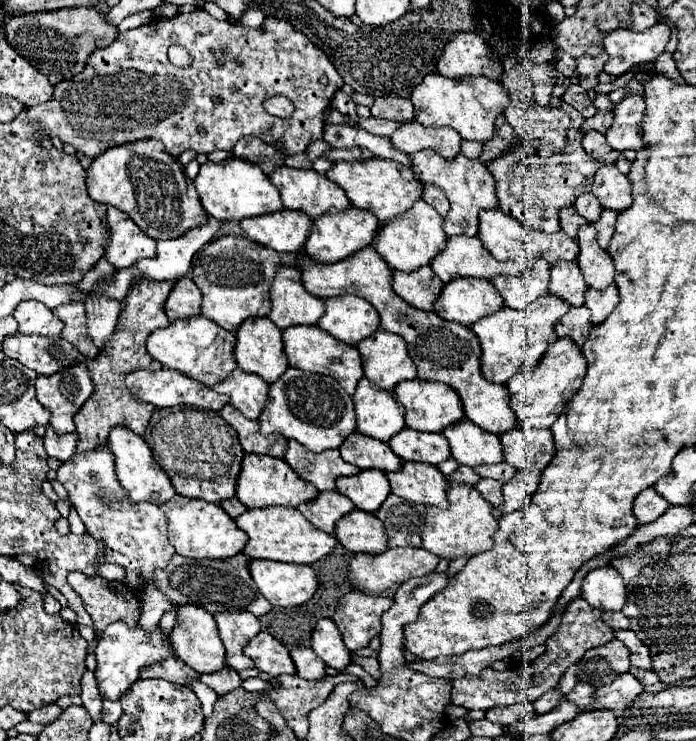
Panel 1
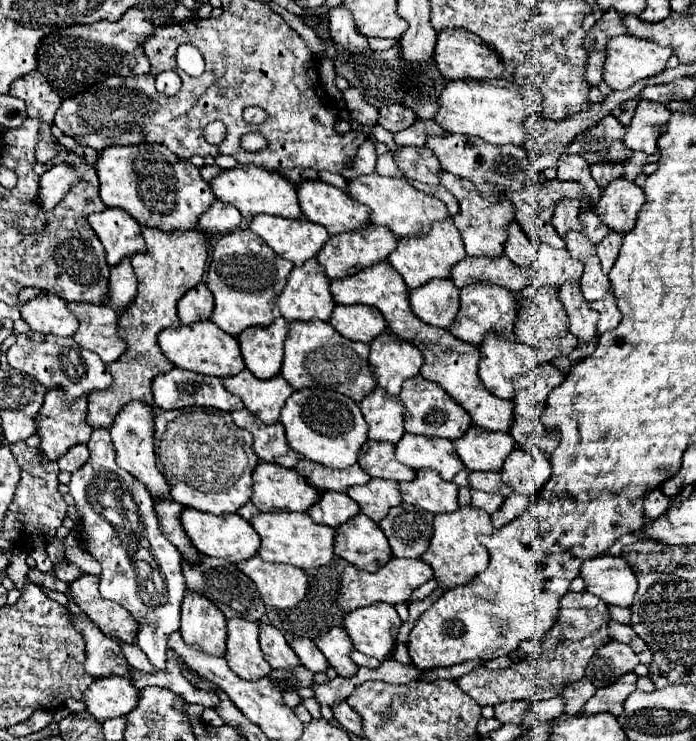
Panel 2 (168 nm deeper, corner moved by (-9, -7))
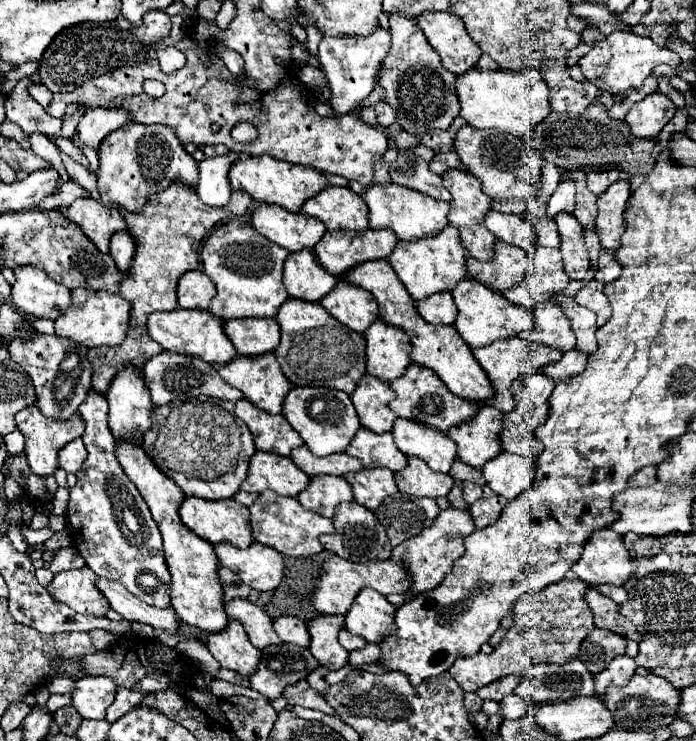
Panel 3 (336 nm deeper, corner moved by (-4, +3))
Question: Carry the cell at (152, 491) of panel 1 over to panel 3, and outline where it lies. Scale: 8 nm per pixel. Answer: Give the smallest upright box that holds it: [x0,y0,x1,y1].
[106,368,154,446]

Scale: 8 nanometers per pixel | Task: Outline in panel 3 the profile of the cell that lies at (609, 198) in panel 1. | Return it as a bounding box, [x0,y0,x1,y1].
[596,180,630,250]

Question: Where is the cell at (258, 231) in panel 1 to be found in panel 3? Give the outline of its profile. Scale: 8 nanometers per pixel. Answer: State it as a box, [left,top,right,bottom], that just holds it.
[250,204,326,252]

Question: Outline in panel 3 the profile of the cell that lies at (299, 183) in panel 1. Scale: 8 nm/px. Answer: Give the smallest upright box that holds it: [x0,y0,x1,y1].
[302,186,368,230]

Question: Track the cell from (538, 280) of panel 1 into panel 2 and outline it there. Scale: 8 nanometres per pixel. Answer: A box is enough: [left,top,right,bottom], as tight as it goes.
[515,288,569,346]

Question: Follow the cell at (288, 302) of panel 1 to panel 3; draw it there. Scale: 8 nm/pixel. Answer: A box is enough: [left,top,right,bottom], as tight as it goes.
[282,248,336,302]

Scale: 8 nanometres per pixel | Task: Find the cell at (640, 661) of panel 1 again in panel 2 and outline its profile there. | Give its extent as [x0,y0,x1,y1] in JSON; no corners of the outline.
[609,620,651,664]

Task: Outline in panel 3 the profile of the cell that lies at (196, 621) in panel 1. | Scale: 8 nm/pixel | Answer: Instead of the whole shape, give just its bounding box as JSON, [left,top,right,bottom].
[116,442,228,634]

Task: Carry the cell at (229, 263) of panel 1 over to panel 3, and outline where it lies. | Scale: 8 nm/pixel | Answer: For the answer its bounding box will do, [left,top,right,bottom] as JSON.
[202,220,290,320]

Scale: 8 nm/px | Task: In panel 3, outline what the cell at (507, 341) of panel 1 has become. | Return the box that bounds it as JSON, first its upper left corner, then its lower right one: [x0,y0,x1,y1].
[474,336,562,412]

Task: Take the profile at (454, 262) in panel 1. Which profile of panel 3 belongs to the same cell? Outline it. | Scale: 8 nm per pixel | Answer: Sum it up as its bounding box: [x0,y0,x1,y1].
[466,241,532,292]

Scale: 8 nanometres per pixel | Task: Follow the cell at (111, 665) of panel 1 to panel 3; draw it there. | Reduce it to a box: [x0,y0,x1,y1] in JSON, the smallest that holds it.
[72,676,118,720]

